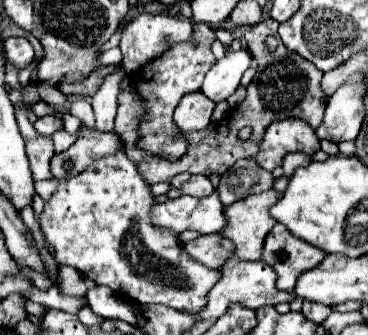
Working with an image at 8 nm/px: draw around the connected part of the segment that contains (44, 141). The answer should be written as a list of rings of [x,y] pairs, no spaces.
[[[39,136],[35,140],[27,140],[27,158],[31,162],[31,172],[33,180],[51,180],[51,156],[53,152],[53,142],[49,136]]]

